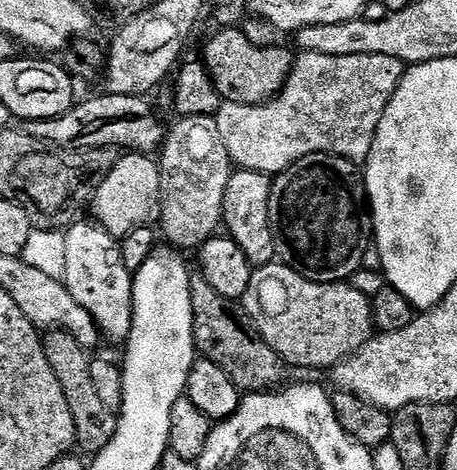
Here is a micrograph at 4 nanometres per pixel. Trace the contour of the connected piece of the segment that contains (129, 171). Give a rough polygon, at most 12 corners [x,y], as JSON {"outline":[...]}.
{"outline":[[124,155],[92,196],[95,224],[123,239],[160,219],[160,167]]}

